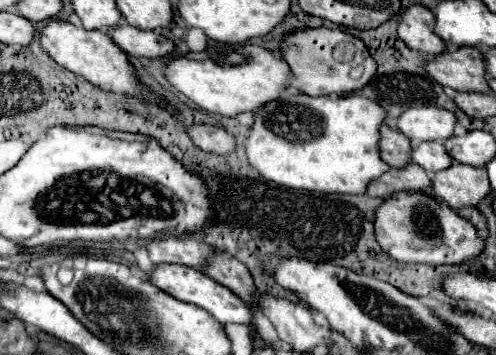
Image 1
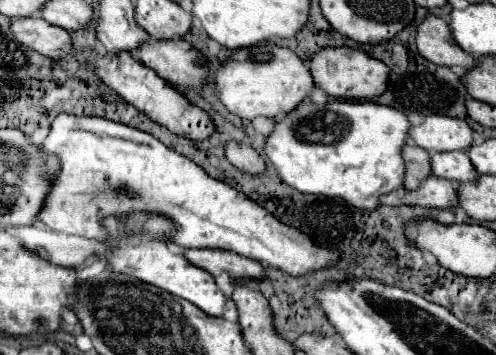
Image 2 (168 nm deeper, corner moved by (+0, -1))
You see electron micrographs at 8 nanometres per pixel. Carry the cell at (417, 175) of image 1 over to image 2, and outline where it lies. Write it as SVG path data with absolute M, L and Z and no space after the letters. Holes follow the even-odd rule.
M432 174L428 176L428 180L420 184L416 192L408 192L400 188L390 194L384 194L380 202L388 206L424 206L424 208L452 210L454 206L458 206L458 190L456 184L452 184L450 180Z

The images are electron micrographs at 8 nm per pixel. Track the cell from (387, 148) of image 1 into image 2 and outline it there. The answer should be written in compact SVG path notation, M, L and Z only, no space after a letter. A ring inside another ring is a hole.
M404 146L404 162L406 162L406 190L416 190L422 180L432 174L430 154L418 146Z

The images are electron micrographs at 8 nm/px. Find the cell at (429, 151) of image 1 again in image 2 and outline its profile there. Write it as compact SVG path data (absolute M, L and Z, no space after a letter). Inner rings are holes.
M438 152L432 154L432 174L458 184L476 182L478 172L468 160L466 152Z

